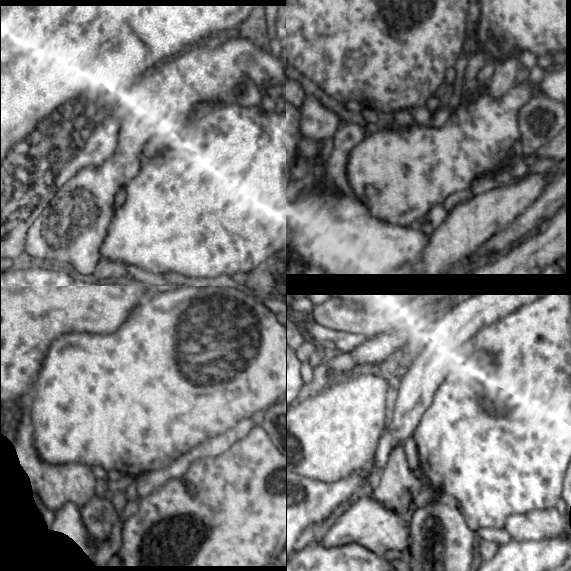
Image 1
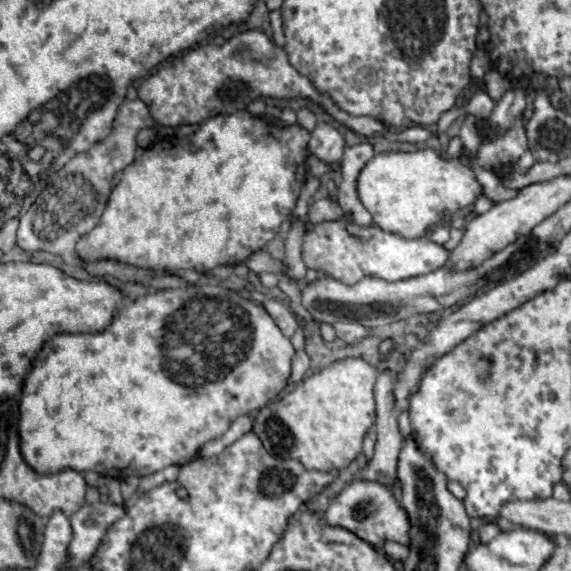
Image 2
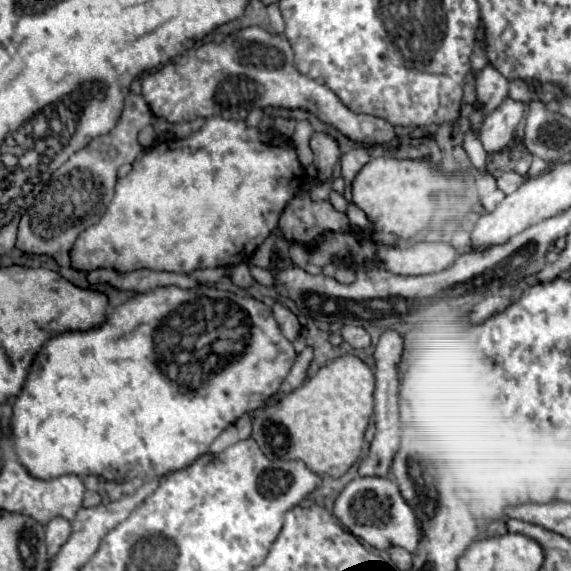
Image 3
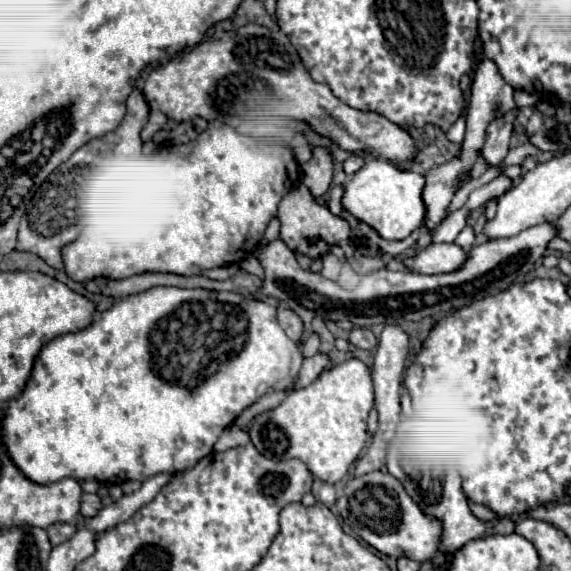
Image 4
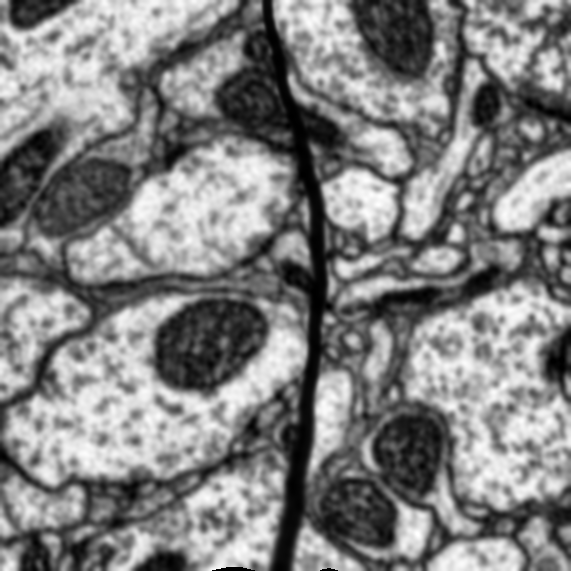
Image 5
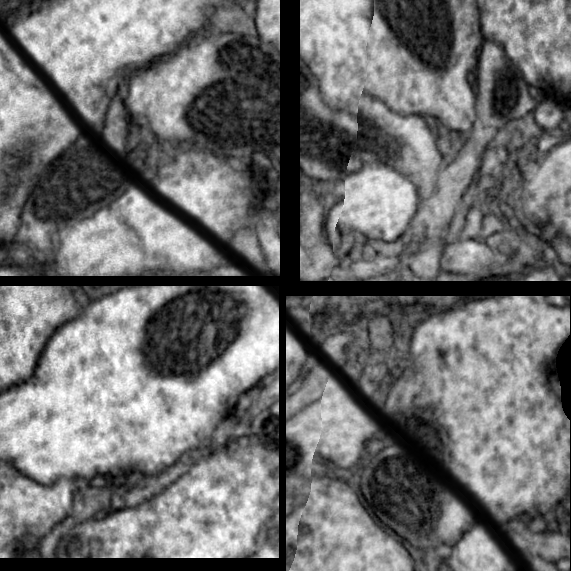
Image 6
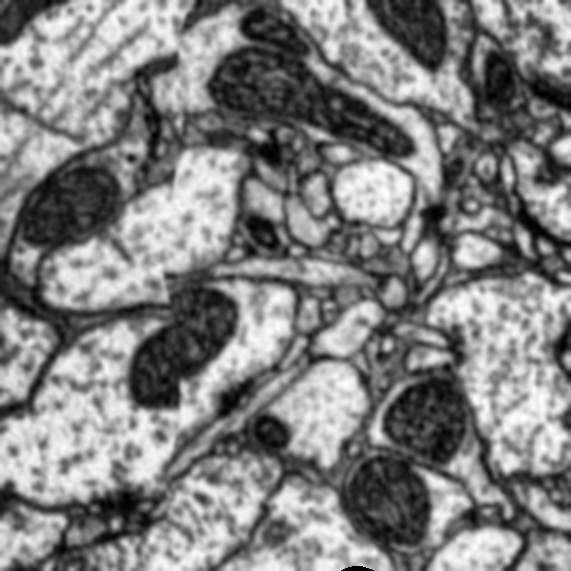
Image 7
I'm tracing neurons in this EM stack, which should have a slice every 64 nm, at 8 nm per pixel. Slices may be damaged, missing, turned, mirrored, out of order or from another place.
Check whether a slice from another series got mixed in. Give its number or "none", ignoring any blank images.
none

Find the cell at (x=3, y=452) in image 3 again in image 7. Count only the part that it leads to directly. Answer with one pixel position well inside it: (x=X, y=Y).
(x=20, y=539)

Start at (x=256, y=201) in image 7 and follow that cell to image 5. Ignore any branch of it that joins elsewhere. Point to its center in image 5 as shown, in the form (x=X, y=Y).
(x=297, y=264)

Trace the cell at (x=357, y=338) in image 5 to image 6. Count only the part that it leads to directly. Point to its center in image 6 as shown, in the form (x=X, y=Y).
(x=369, y=358)

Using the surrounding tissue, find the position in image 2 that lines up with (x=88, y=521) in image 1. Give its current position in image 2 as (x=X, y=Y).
(x=81, y=523)

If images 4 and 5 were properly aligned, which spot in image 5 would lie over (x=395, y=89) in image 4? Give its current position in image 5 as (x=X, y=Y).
(x=378, y=89)

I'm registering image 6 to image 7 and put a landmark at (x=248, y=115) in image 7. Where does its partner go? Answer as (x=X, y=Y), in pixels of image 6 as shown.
(x=224, y=145)

